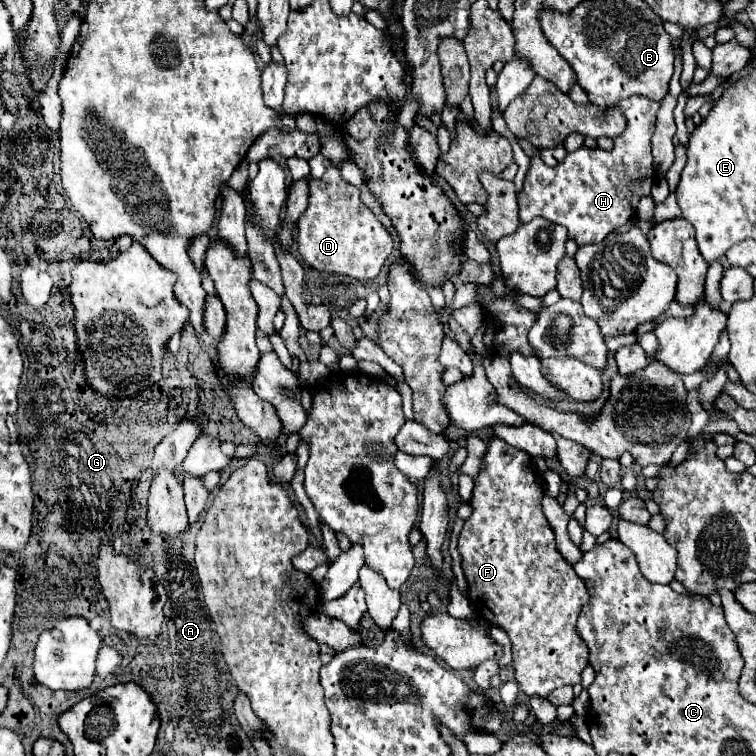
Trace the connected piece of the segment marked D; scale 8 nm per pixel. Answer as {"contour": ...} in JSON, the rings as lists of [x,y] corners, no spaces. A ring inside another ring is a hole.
{"contour":[[[327,168],[321,178],[309,182],[309,206],[297,220],[295,234],[301,258],[315,270],[345,274],[357,280],[373,280],[393,250],[393,236],[363,204],[359,188],[345,182],[337,168]]]}

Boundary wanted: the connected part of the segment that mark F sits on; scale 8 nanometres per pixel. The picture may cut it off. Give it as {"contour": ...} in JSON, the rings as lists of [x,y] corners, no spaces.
{"contour":[[[493,436],[491,442],[487,442],[487,452],[469,500],[473,514],[465,520],[459,534],[459,554],[475,616],[503,628],[513,642],[513,664],[519,688],[529,696],[547,696],[559,686],[577,684],[583,668],[589,664],[589,648],[577,632],[577,618],[583,604],[589,600],[589,592],[573,566],[557,552],[555,532],[541,508],[545,484],[529,460],[531,456],[527,452],[513,448],[499,436]]]}

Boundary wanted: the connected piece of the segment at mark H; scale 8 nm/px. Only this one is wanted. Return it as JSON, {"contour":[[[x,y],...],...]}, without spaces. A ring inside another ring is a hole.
{"contour":[[[631,96],[617,104],[625,118],[625,134],[615,138],[611,152],[581,146],[569,152],[565,160],[553,168],[545,166],[539,156],[531,158],[523,190],[519,192],[519,220],[529,222],[537,216],[561,224],[569,230],[569,238],[579,246],[599,244],[609,232],[623,226],[637,210],[639,198],[651,192],[655,170],[651,156],[651,136],[655,132],[655,112],[659,102],[643,96]]]}

